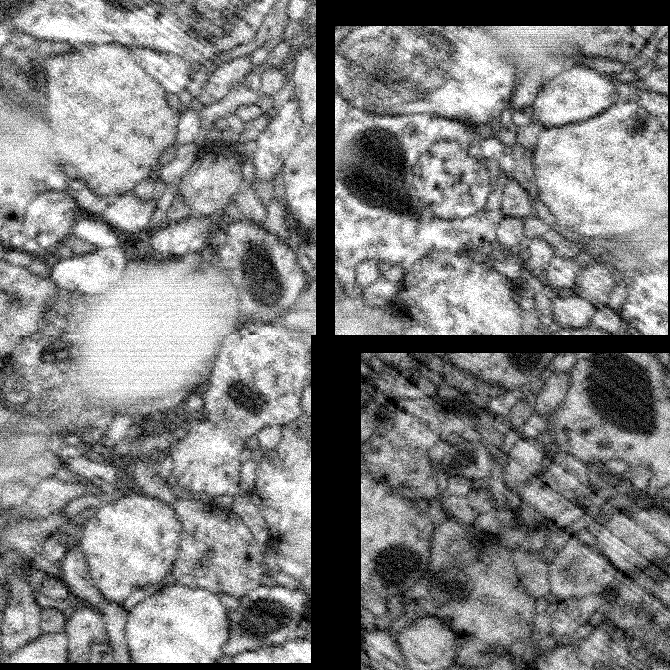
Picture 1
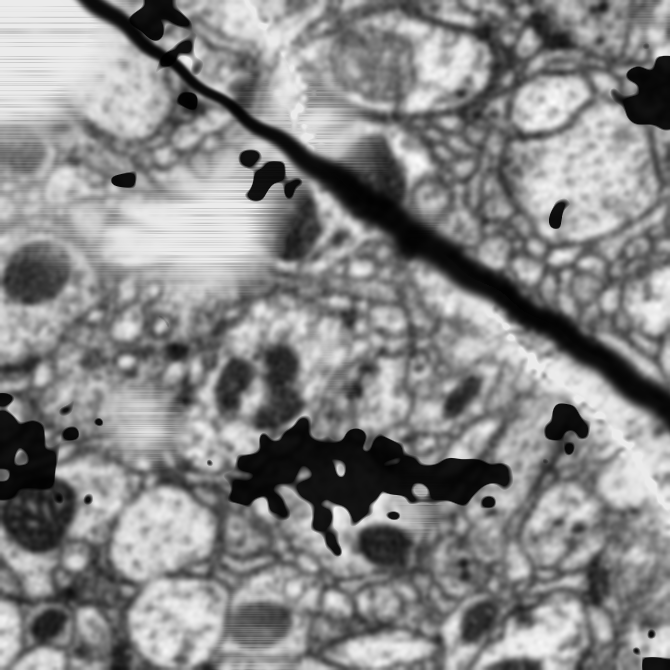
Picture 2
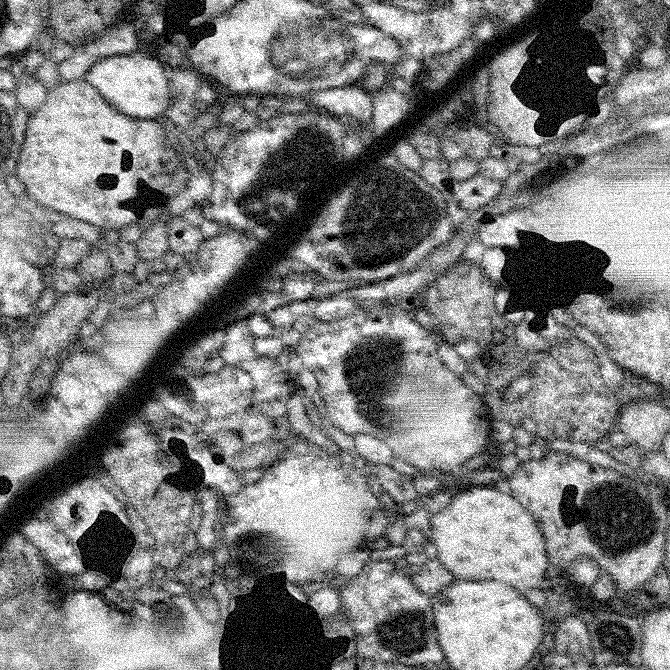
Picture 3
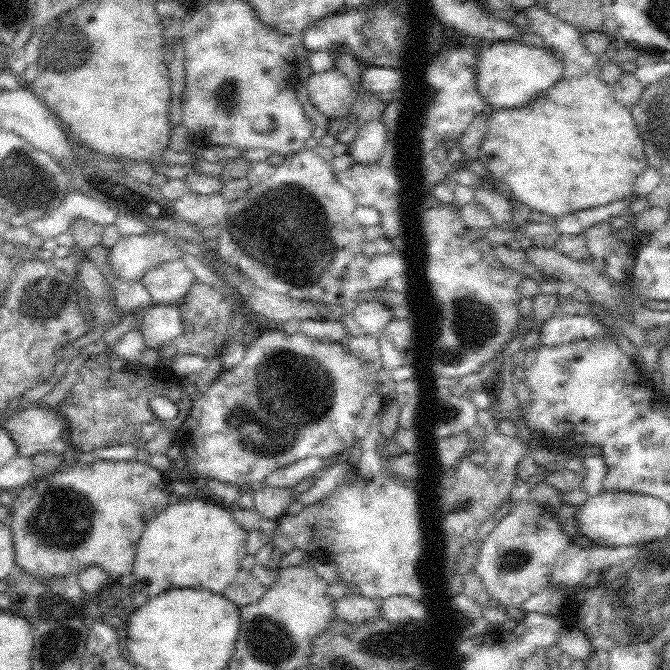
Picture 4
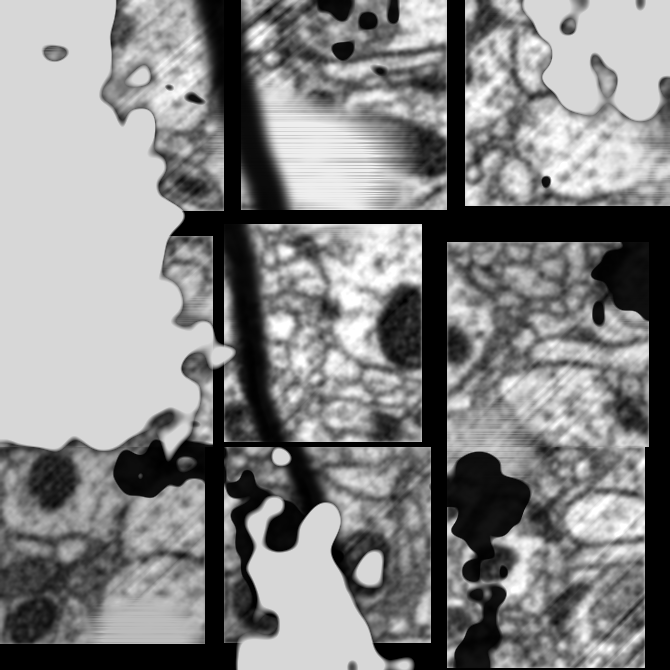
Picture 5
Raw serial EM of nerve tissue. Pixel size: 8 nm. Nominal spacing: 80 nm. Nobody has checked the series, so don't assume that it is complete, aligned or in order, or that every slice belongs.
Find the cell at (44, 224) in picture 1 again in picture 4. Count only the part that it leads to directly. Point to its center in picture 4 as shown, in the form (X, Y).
(78, 206)

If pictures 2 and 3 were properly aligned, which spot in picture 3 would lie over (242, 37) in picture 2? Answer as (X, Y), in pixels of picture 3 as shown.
(432, 59)

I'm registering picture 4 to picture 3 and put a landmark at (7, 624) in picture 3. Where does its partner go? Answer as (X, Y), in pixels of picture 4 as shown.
(622, 645)

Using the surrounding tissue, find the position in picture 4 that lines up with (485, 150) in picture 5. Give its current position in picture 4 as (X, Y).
(447, 164)

